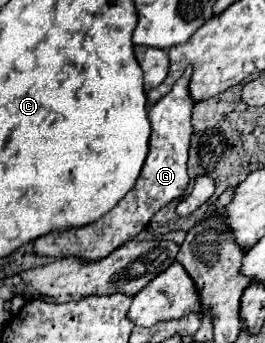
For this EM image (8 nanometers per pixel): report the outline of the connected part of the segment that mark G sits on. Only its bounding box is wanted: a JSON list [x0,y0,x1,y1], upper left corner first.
[33,68,193,262]

